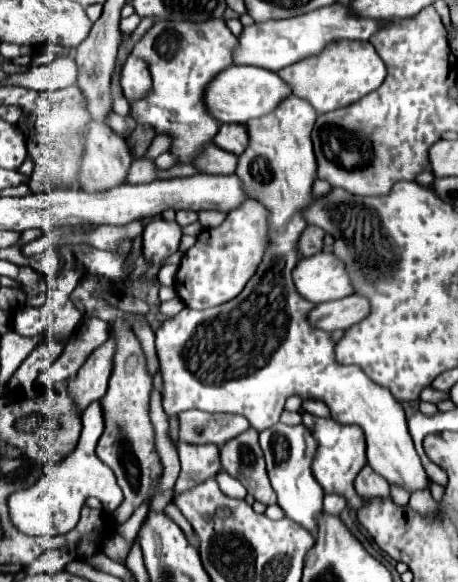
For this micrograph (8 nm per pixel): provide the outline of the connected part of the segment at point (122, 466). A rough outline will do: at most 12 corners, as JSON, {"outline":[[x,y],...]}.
{"outline":[[118,330],[100,400],[98,458],[112,468],[122,524],[162,474],[148,418],[152,378],[138,338]]}

